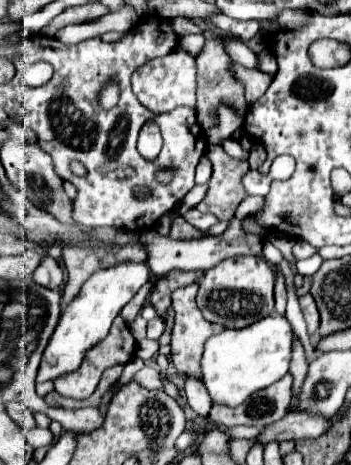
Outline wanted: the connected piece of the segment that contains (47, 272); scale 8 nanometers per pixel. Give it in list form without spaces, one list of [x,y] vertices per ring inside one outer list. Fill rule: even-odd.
[[[44,254],[42,262],[38,264],[38,268],[32,274],[32,280],[44,288],[56,288],[64,280],[64,272],[62,272],[60,264],[50,254]]]

